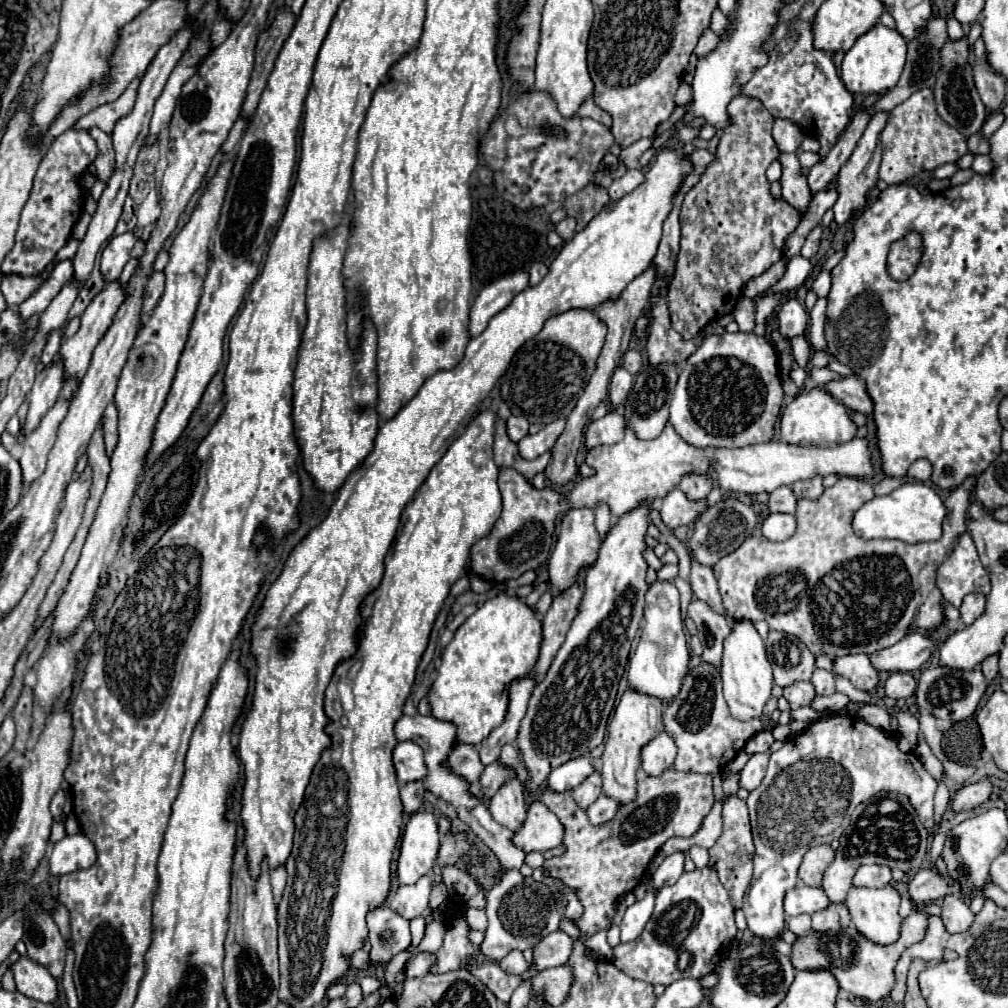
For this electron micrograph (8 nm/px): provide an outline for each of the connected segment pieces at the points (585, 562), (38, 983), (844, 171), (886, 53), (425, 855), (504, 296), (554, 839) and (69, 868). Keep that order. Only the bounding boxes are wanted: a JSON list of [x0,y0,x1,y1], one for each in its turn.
[[549,508,601,590],[11,956,57,1002],[833,112,889,224],[841,24,907,94],[397,812,439,884],[469,272,529,338],[513,800,563,852],[49,834,95,876]]

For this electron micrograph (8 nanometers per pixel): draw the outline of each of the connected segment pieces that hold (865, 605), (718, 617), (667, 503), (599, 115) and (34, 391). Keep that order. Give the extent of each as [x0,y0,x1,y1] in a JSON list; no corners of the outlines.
[[713,476,975,660],[687,598,731,666],[661,488,705,530],[577,96,611,126],[23,362,63,436]]

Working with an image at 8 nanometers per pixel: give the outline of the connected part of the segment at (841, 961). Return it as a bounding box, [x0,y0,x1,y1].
[791,914,927,1002]

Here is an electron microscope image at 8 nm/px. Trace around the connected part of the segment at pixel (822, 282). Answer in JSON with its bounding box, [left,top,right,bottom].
[811,272,831,298]

